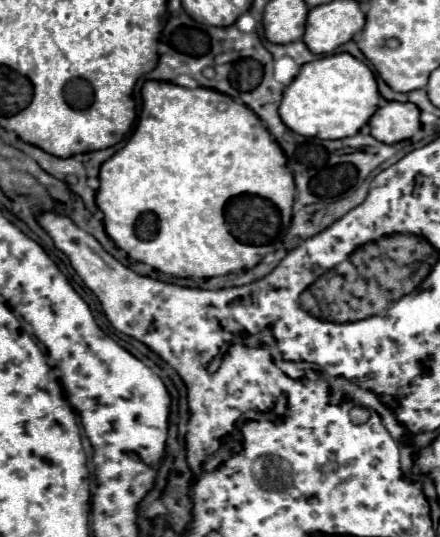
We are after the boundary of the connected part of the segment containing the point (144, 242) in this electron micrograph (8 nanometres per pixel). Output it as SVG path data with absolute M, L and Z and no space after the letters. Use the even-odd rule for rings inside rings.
M148 80L142 86L142 109L134 134L130 136L130 140L126 142L126 146L122 150L118 150L110 160L106 160L102 164L98 178L100 178L100 188L98 188L98 194L96 194L96 206L104 214L106 234L132 260L144 262L144 264L152 266L154 270L174 274L174 276L180 276L180 278L212 278L212 276L224 276L224 274L230 274L230 272L242 272L242 270L254 268L270 250L258 250L258 246L250 246L250 244L270 244L270 242L274 242L280 236L280 230L286 224L286 218L290 218L292 204L294 204L294 178L292 178L292 172L286 166L286 156L284 156L282 148L276 144L276 140L270 136L270 132L262 126L260 118L248 106L234 102L230 96L216 92L216 90L210 90L210 88L202 88L202 86L190 90L190 88L170 84L170 82ZM222 208L224 208L224 216L226 216L230 232L228 232L226 226L222 226Z

